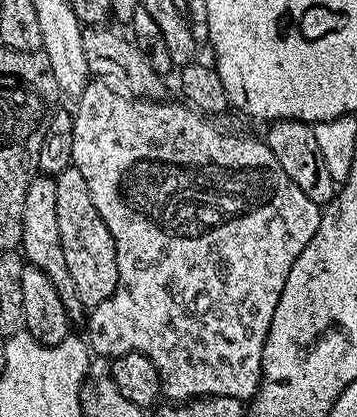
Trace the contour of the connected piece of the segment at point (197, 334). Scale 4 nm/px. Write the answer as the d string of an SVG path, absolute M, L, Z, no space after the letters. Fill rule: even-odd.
M102 81L88 82L82 95L78 96L76 107L73 107L73 157L72 164L85 177L89 197L101 221L105 223L115 246L117 261L117 283L113 293L101 305L90 308L85 319L85 340L87 346L97 356L114 357L125 353L141 353L149 357L149 361L159 374L159 386L167 383L166 391L173 395L185 395L189 401L204 397L225 396L227 381L233 383L233 391L239 393L239 400L245 401L245 393L254 396L253 383L260 383L263 374L263 350L261 339L265 339L265 319L269 311L277 309L277 301L281 301L281 289L285 289L285 277L289 277L289 269L293 269L293 261L301 257L305 245L313 241L313 233L319 228L321 214L320 204L309 201L289 177L285 177L285 169L277 165L277 157L267 148L266 142L255 139L242 139L239 135L222 135L217 128L202 114L196 113L190 106L168 101L152 101L149 99L133 99L119 95L107 88ZM243 307L245 325L237 325L233 319L233 311Z

